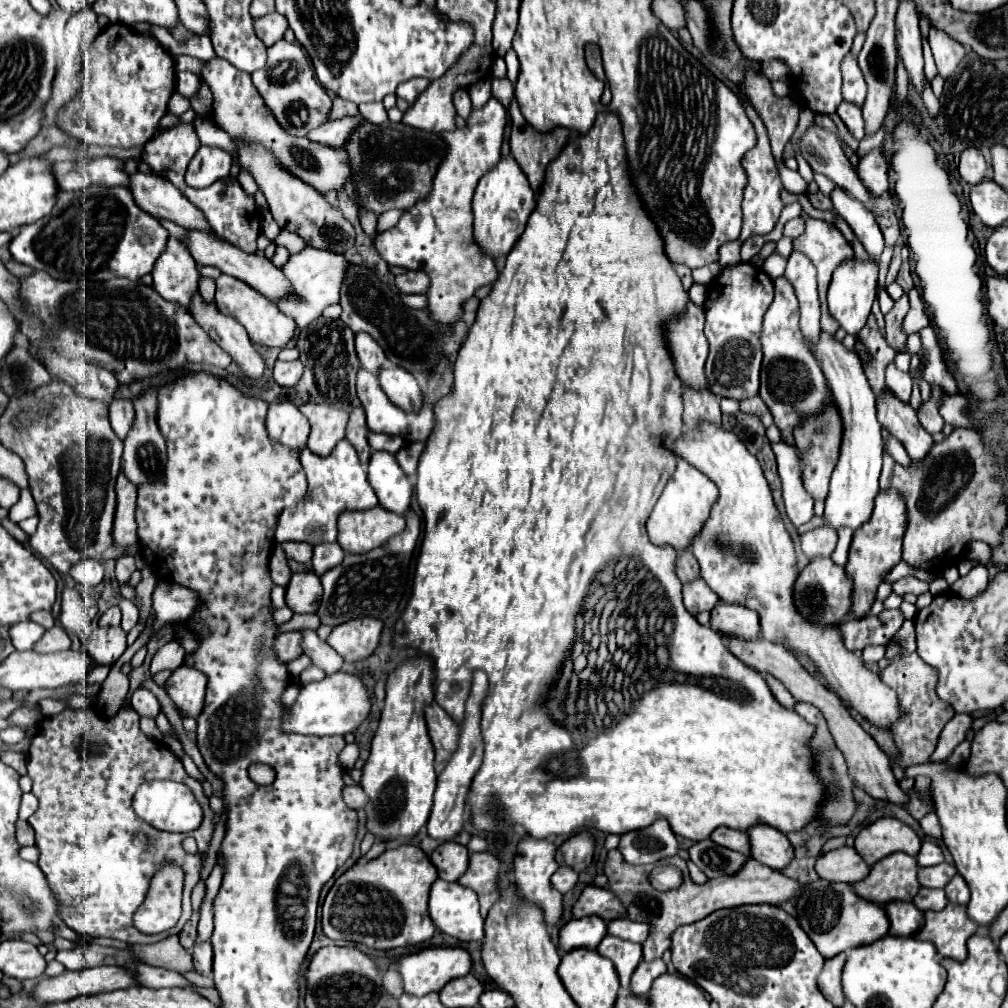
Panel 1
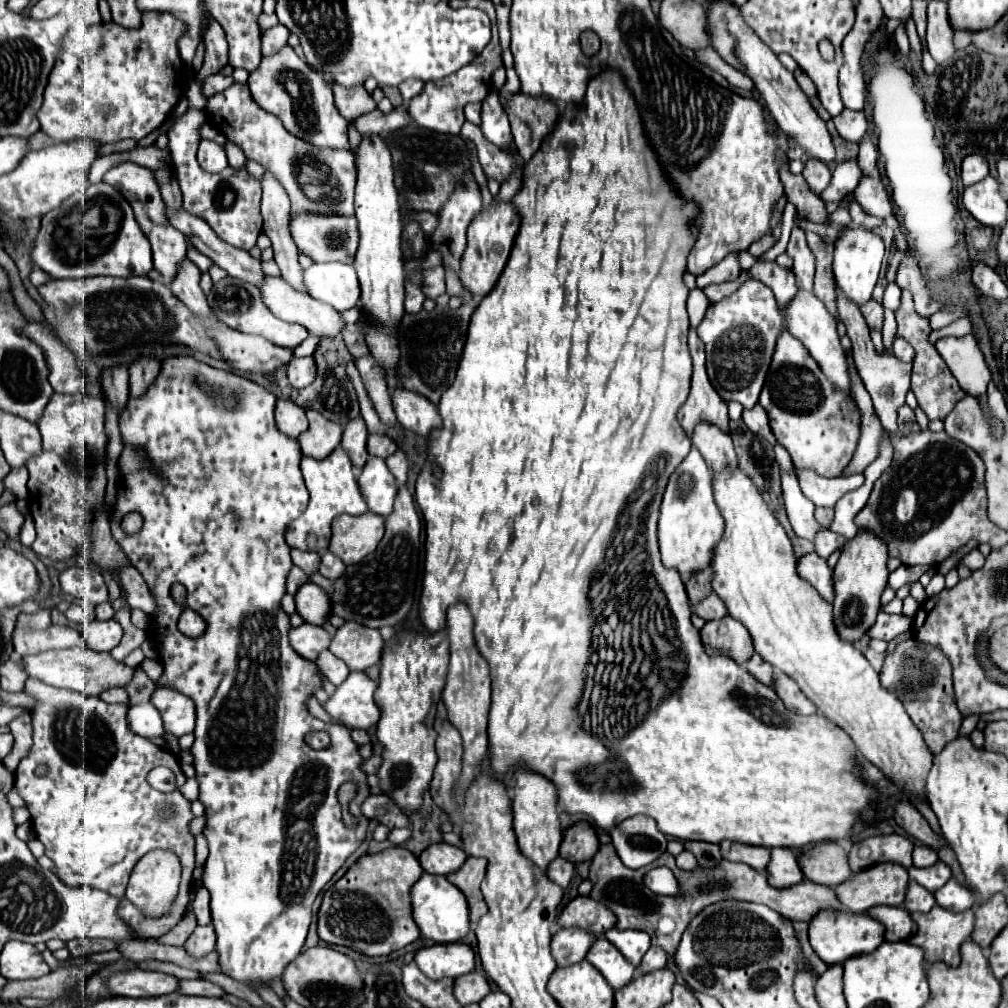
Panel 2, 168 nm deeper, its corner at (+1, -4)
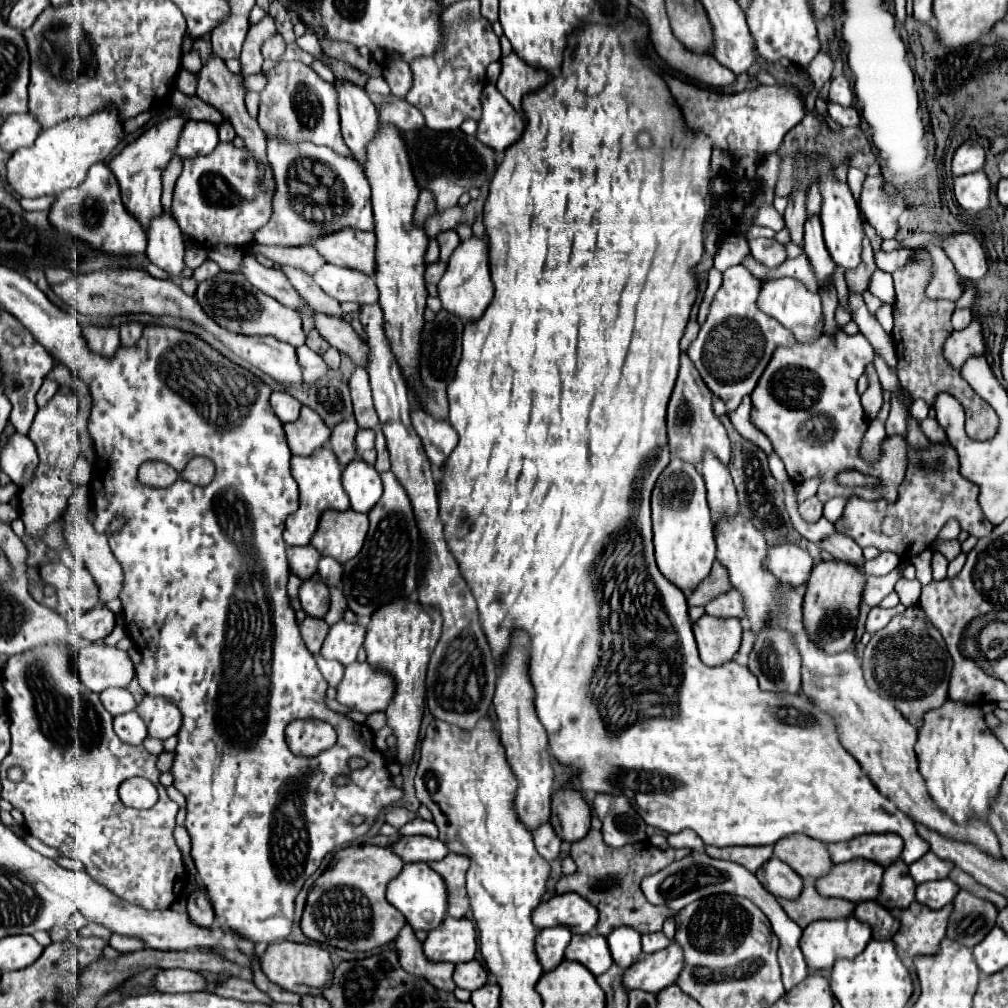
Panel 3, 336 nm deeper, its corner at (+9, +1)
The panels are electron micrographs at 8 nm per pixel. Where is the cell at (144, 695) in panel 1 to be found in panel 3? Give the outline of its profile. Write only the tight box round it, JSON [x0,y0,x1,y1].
[113,711,147,745]

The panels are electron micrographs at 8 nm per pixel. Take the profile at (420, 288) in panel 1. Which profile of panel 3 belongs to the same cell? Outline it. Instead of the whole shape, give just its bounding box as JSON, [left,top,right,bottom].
[425,261,447,285]

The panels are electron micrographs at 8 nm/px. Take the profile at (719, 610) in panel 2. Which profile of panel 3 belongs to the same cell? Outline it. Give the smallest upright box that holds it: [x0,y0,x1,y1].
[705,591,745,619]

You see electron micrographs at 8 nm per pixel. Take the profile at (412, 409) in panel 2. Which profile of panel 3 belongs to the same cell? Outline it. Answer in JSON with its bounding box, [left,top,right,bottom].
[411,411,457,469]

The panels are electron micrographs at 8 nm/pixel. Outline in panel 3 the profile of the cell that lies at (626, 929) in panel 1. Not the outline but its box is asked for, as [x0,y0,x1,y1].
[607,927,641,969]

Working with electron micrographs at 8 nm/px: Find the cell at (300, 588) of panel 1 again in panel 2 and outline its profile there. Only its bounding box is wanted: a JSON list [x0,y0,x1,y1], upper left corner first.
[295,582,329,624]

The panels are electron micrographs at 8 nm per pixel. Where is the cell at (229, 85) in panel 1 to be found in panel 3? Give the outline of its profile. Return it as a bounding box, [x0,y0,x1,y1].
[255,139,373,247]

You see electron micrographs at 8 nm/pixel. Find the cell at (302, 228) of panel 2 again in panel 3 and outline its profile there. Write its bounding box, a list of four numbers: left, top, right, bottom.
[313,229,375,275]

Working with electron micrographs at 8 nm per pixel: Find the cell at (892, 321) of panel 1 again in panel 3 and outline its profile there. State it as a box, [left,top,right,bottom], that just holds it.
[891,249,997,441]

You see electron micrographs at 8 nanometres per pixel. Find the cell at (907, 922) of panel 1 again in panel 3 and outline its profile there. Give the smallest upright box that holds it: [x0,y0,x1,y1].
[855,901,899,939]

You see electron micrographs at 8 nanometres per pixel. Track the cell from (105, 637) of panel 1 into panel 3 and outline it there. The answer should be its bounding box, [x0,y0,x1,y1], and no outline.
[73,607,115,641]

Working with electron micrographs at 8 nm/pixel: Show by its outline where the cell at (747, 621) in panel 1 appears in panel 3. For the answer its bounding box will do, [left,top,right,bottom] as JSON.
[693,615,741,665]

